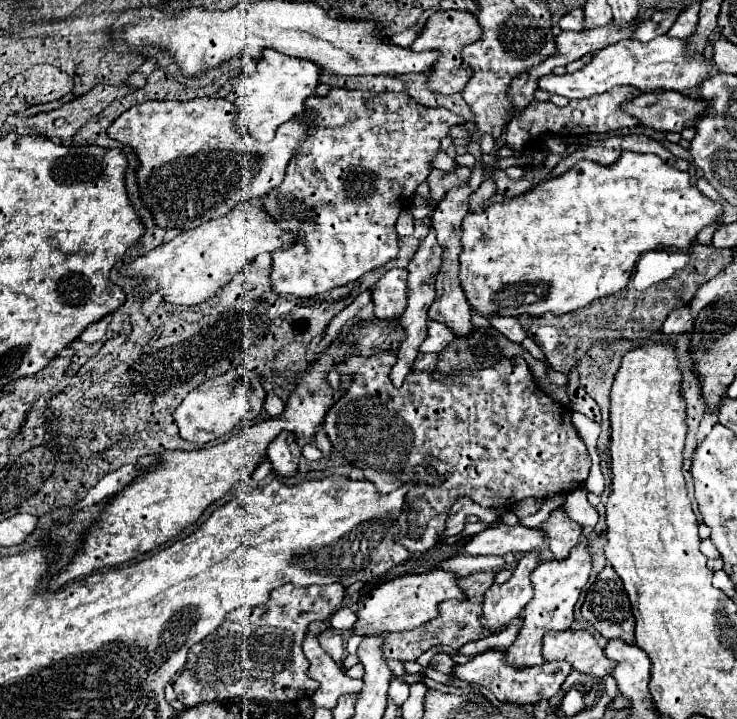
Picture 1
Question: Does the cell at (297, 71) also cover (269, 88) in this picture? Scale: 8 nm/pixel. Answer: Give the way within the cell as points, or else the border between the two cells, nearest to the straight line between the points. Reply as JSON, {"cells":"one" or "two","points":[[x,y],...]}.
{"cells":"one","points":[[285,69]]}

